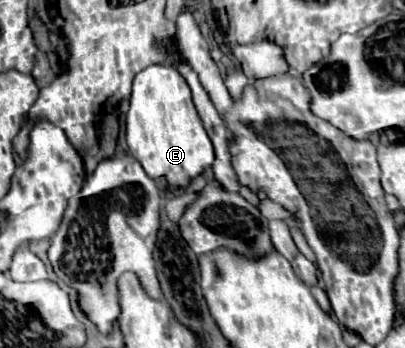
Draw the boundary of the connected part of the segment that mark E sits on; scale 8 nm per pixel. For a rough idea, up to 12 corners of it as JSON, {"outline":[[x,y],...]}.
{"outline":[[176,66],[134,76],[126,142],[150,178],[188,186],[214,148]]}

